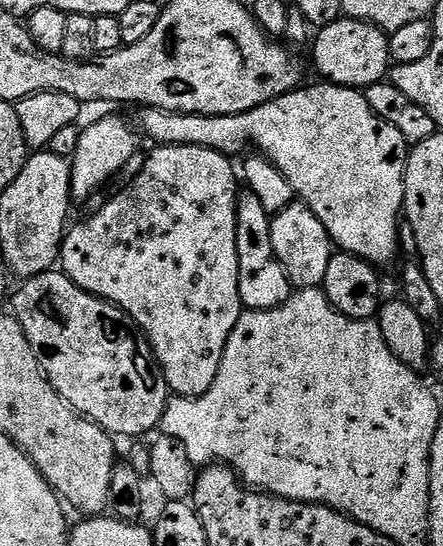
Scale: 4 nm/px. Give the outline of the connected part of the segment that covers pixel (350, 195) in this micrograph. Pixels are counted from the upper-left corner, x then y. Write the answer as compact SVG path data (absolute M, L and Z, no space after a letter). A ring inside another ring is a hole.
M326 81L316 84L316 87L303 85L284 95L276 95L260 107L240 115L198 115L166 111L160 107L143 107L137 127L155 145L212 147L228 157L242 156L252 143L255 146L252 148L264 155L285 177L285 181L293 185L301 202L317 213L317 221L325 225L332 244L340 252L353 254L372 265L391 263L399 251L399 223L401 227L409 145L399 130L393 129L391 119L376 111L372 100L367 100L362 90L336 87L334 83Z

